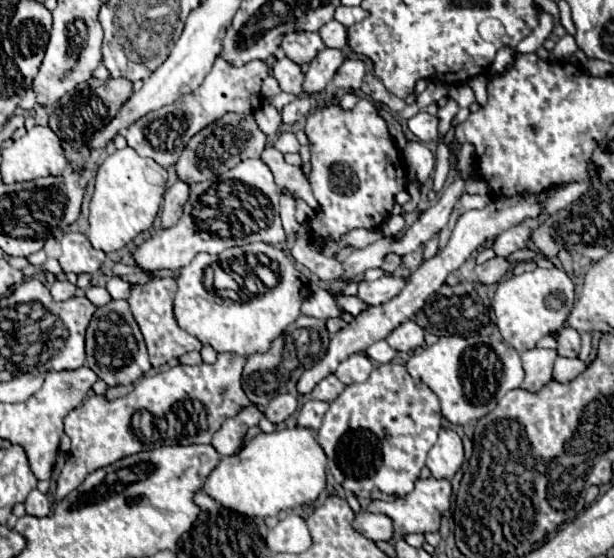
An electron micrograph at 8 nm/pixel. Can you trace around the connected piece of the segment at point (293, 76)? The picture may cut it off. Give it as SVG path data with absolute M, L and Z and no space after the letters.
M279 55L271 67L271 73L285 93L301 97L301 81L303 81L301 67L293 65L293 61L289 61L285 55Z

